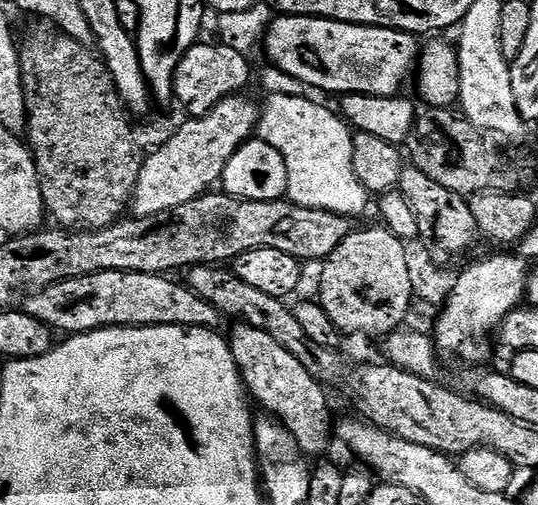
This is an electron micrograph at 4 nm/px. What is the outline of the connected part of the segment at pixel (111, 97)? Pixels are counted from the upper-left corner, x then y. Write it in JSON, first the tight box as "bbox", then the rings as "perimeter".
{"bbox":[19,25,144,230],"perimeter":[[[36,25],[40,26],[33,28],[33,38],[26,39],[19,47],[20,75],[28,113],[26,141],[36,159],[44,208],[60,221],[57,223],[61,227],[101,230],[121,221],[125,215],[137,186],[144,154],[135,142],[135,129],[128,120],[129,113],[118,93],[116,80],[99,53],[70,36],[54,32],[51,25]]]}

